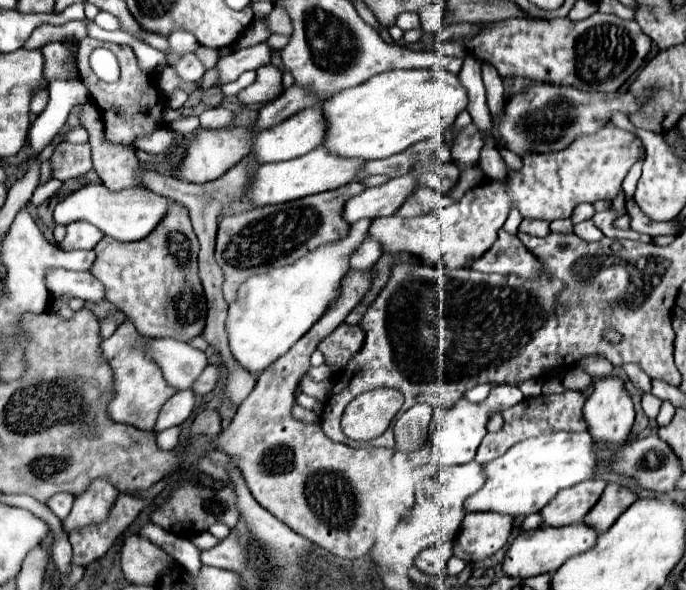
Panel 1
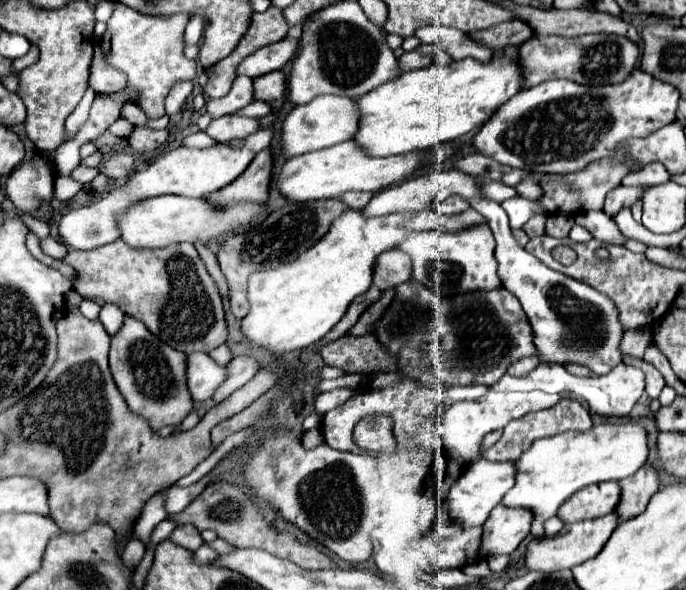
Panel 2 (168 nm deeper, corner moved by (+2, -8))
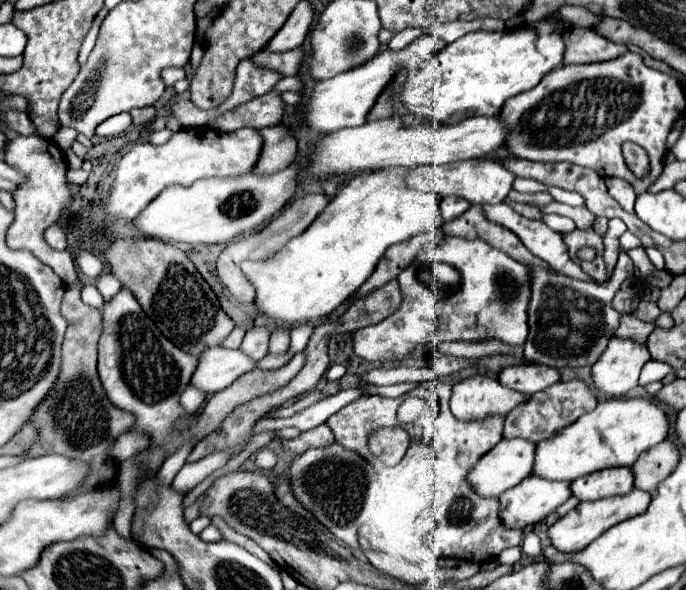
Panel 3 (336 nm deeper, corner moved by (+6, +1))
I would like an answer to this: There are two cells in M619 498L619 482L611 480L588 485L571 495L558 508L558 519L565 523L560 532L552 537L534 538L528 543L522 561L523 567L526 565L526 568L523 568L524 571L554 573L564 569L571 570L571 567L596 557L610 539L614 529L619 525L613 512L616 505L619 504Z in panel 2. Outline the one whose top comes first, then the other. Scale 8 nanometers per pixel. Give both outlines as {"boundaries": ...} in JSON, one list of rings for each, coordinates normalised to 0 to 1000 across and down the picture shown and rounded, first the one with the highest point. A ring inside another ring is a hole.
{"boundaries":[[[[902,817],[869,819],[844,829],[813,861],[812,875],[824,888],[880,876],[902,854]]],[[[895,868],[869,880],[822,888],[816,902],[805,907],[805,910],[778,912],[770,920],[761,951],[762,961],[767,958],[767,963],[762,964],[764,968],[787,971],[808,971],[822,964],[832,966],[832,961],[869,944],[878,934],[878,929],[880,929],[880,924],[883,924],[883,919],[901,890],[902,885]]]]}

